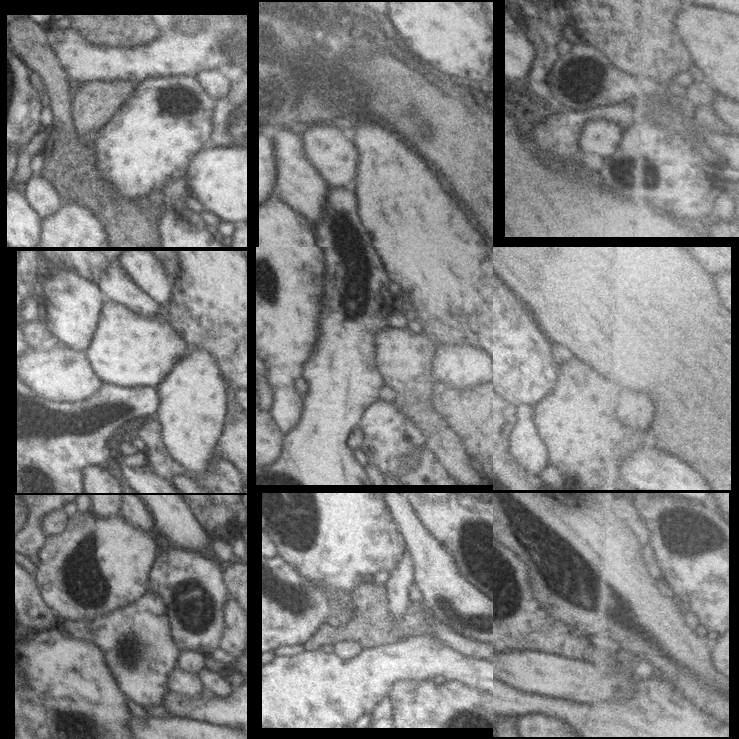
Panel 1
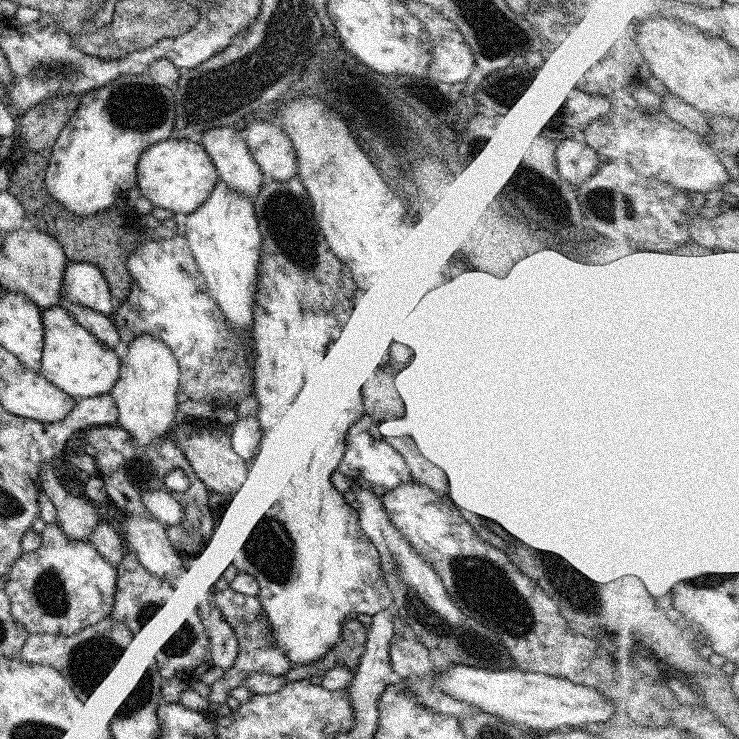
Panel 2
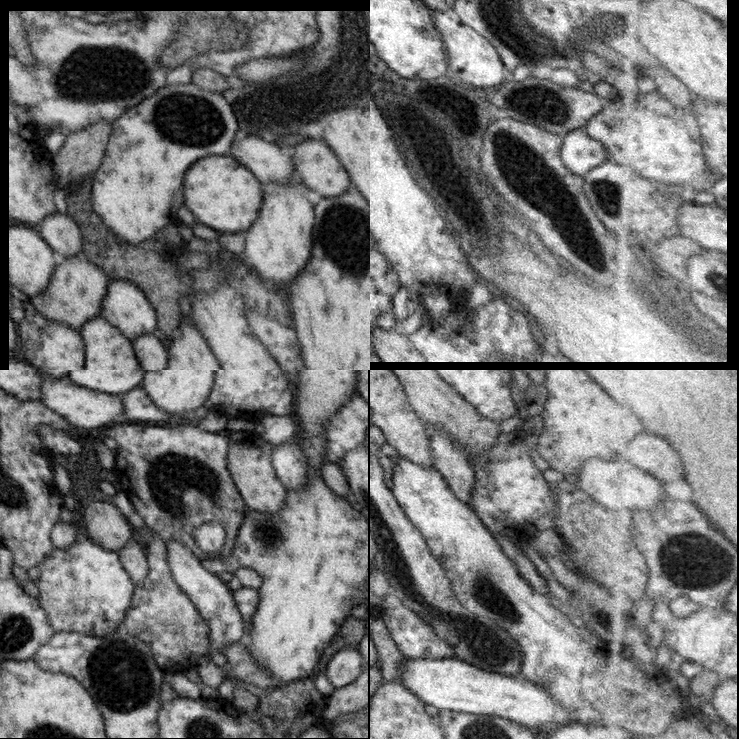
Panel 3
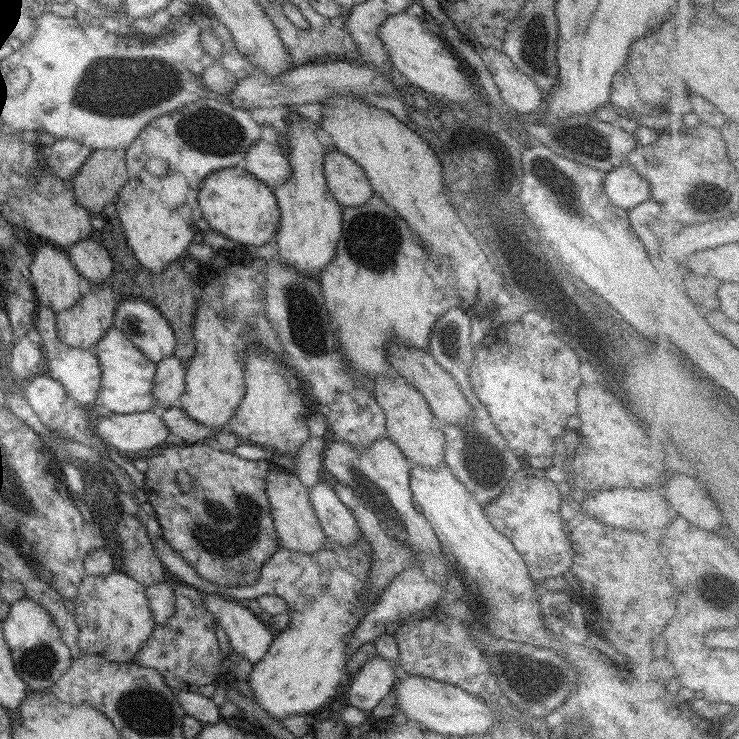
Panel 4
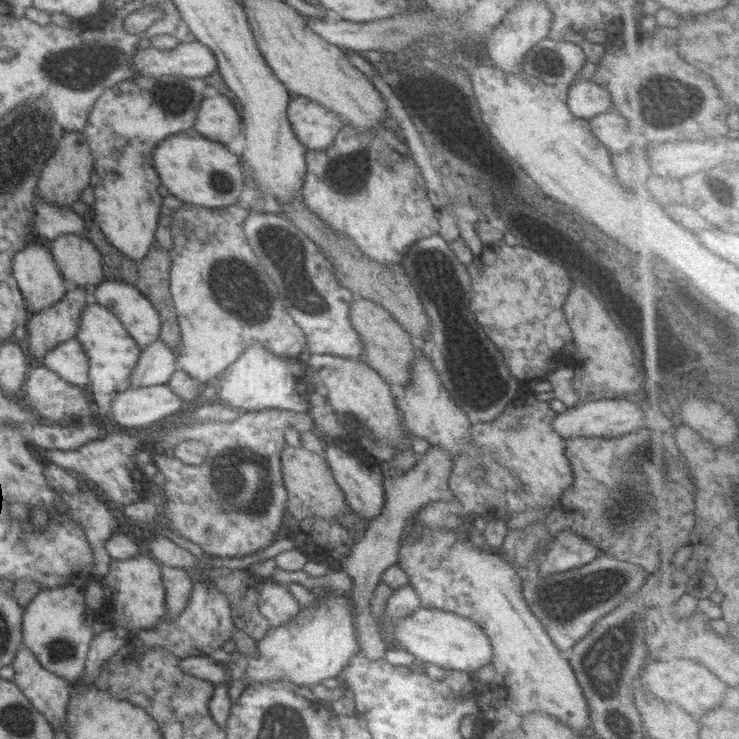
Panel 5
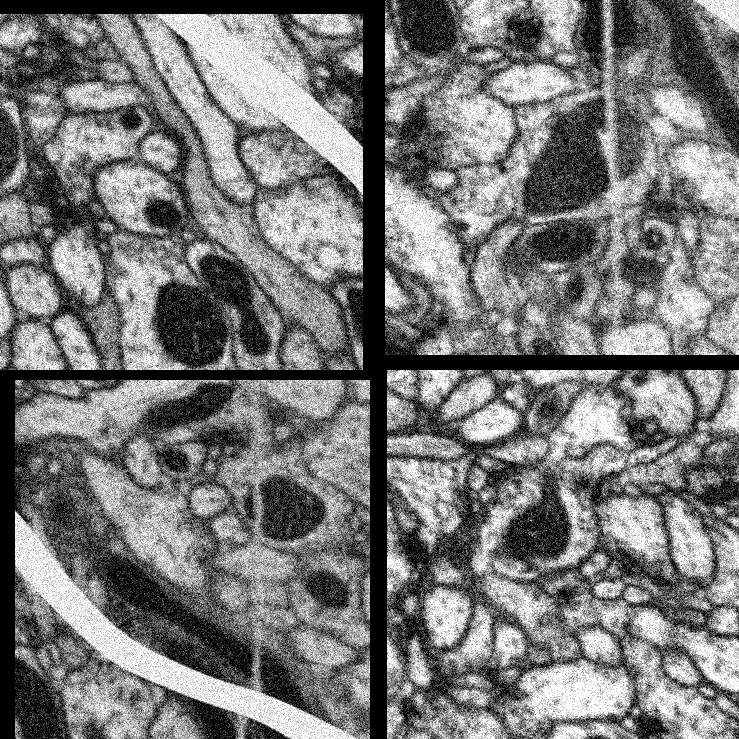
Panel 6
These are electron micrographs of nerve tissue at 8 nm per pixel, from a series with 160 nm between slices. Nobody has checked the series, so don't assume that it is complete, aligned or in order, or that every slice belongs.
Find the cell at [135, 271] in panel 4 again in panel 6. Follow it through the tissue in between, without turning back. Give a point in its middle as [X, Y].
[104, 323]

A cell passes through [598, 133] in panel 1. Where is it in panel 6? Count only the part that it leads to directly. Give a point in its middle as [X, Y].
[208, 500]

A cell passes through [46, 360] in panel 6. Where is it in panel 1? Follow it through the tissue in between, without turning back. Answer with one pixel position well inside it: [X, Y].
[127, 350]

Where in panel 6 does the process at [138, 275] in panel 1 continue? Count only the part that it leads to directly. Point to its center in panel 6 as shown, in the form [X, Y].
[84, 363]

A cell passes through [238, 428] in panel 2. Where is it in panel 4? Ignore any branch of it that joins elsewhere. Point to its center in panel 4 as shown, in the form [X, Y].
[339, 522]

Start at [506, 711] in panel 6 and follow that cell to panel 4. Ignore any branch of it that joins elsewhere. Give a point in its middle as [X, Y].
[305, 674]

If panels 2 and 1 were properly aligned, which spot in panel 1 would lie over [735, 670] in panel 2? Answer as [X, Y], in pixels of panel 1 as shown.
[711, 648]

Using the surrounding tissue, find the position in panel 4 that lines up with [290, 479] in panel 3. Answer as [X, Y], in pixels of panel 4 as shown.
[319, 507]

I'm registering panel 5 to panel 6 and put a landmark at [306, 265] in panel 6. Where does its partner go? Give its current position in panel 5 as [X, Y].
[358, 220]

